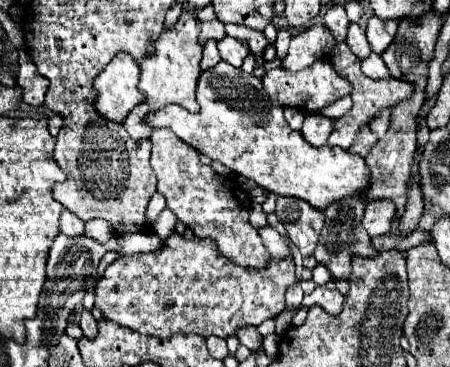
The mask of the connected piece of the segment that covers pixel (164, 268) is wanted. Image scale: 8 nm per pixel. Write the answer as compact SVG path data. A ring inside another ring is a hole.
M177 232L171 234L163 248L153 254L135 254L121 256L111 266L107 266L105 276L97 284L95 304L101 308L107 320L113 320L121 326L137 330L141 334L169 338L171 334L201 334L201 336L233 336L241 326L259 326L263 320L275 318L285 308L285 290L297 282L295 264L291 258L275 262L271 260L263 270L249 270L233 264L221 256L213 240L191 238L185 240Z

